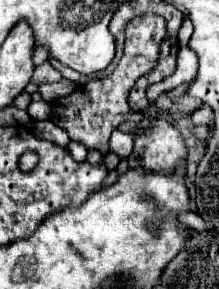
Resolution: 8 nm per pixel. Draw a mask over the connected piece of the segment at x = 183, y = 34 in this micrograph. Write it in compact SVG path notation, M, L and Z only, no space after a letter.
M184 16L181 27L178 31L178 44L179 46L187 46L190 40L190 37L193 33L193 25L190 19L187 16Z

